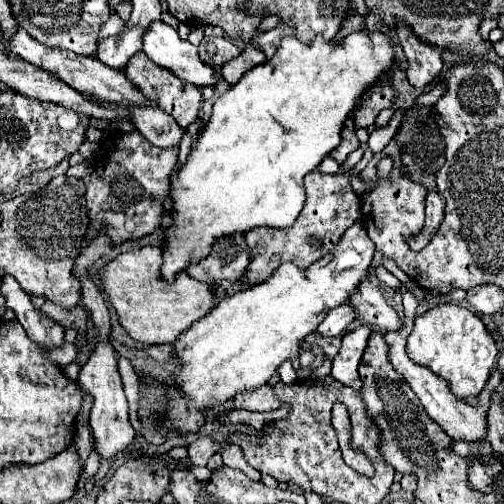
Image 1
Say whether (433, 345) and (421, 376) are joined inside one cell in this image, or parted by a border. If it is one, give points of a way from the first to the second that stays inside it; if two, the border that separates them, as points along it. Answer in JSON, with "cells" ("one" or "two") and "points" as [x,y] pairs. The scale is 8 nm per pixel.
{"cells":"two","points":[[408,356],[416,364],[426,366],[426,368],[429,368],[434,374],[438,374],[442,378]]}

